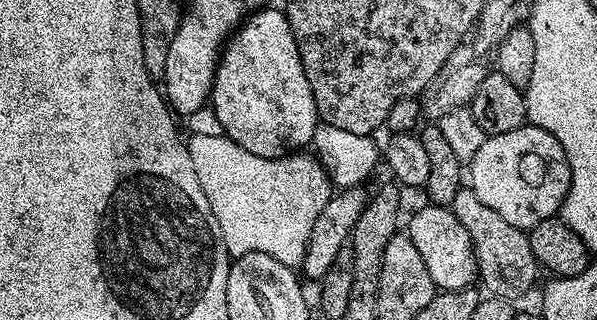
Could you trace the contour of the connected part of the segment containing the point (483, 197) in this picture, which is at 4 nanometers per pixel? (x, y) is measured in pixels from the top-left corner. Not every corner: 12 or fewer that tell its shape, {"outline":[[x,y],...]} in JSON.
{"outline":[[529,123],[491,133],[468,185],[529,231],[570,190],[564,147]]}

